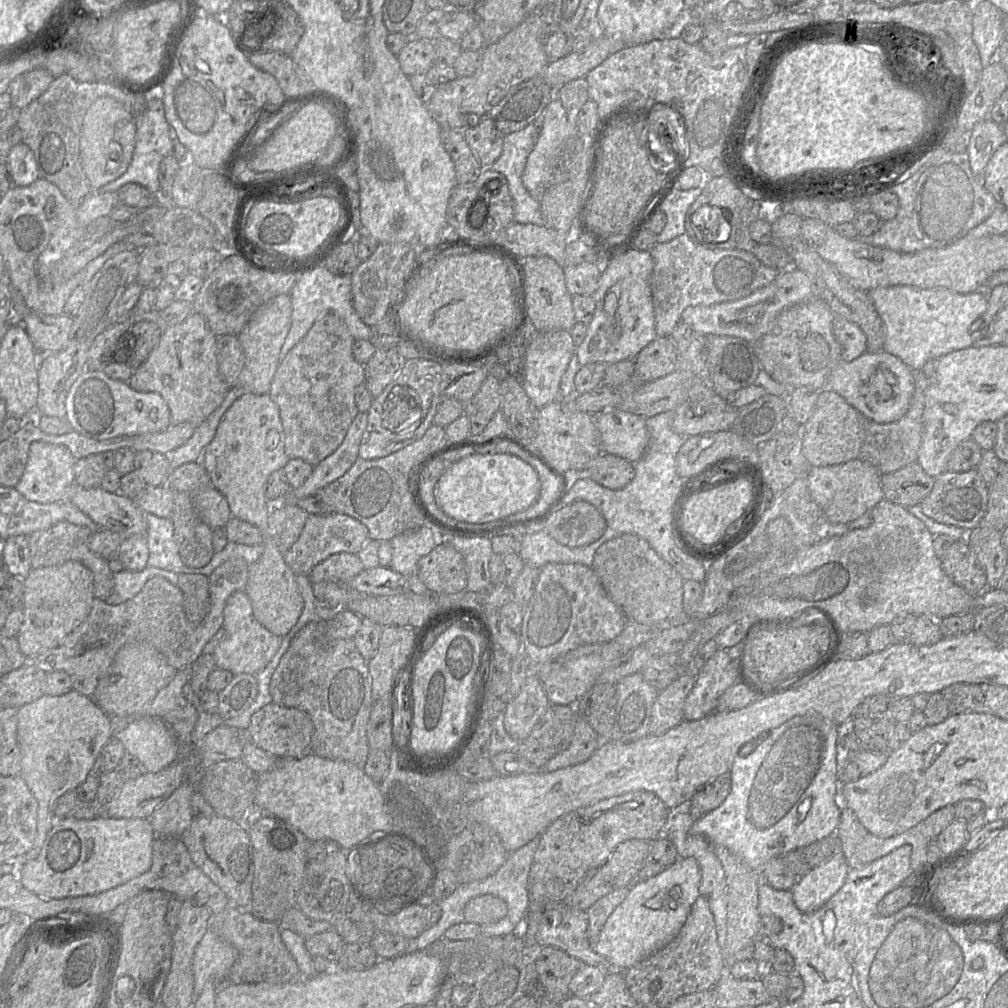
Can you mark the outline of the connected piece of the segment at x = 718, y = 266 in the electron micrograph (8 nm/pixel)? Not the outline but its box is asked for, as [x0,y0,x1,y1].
[650,233,782,337]

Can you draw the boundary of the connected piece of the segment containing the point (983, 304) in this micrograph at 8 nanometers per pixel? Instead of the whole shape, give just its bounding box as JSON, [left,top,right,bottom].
[867,285,987,370]

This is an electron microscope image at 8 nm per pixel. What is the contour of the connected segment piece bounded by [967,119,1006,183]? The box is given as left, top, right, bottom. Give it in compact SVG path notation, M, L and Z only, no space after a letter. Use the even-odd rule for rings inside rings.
M989 119L979 122L971 131L967 149L969 163L981 183L988 161L1004 142L1006 137L1002 126Z

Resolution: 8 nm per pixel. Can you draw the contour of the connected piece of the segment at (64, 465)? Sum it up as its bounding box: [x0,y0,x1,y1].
[15,441,76,504]

